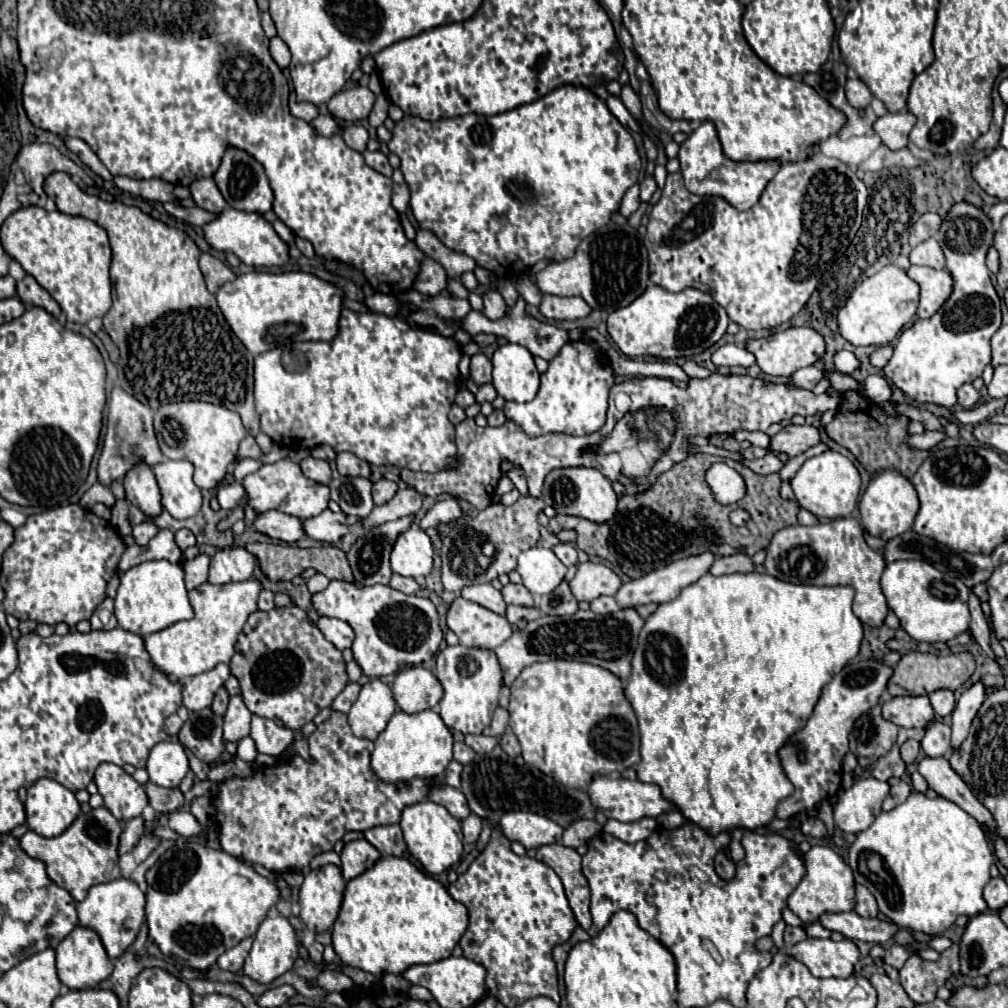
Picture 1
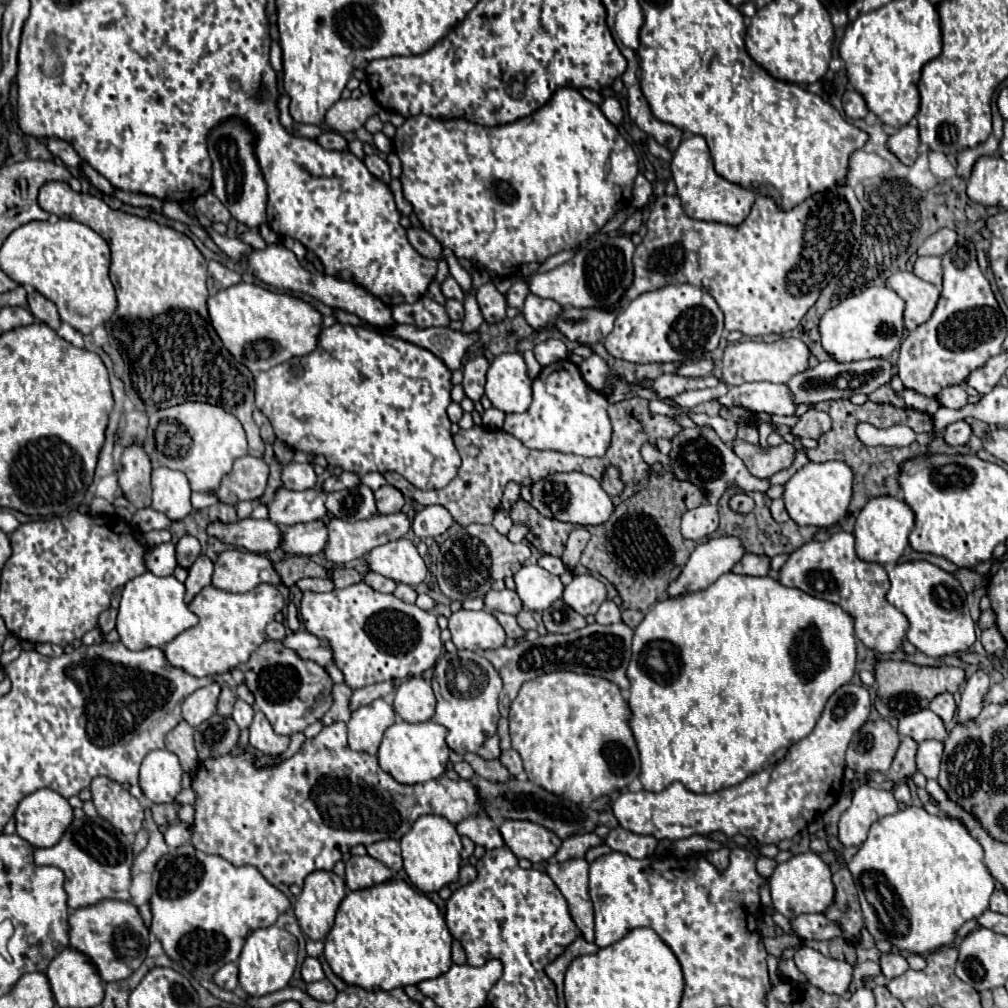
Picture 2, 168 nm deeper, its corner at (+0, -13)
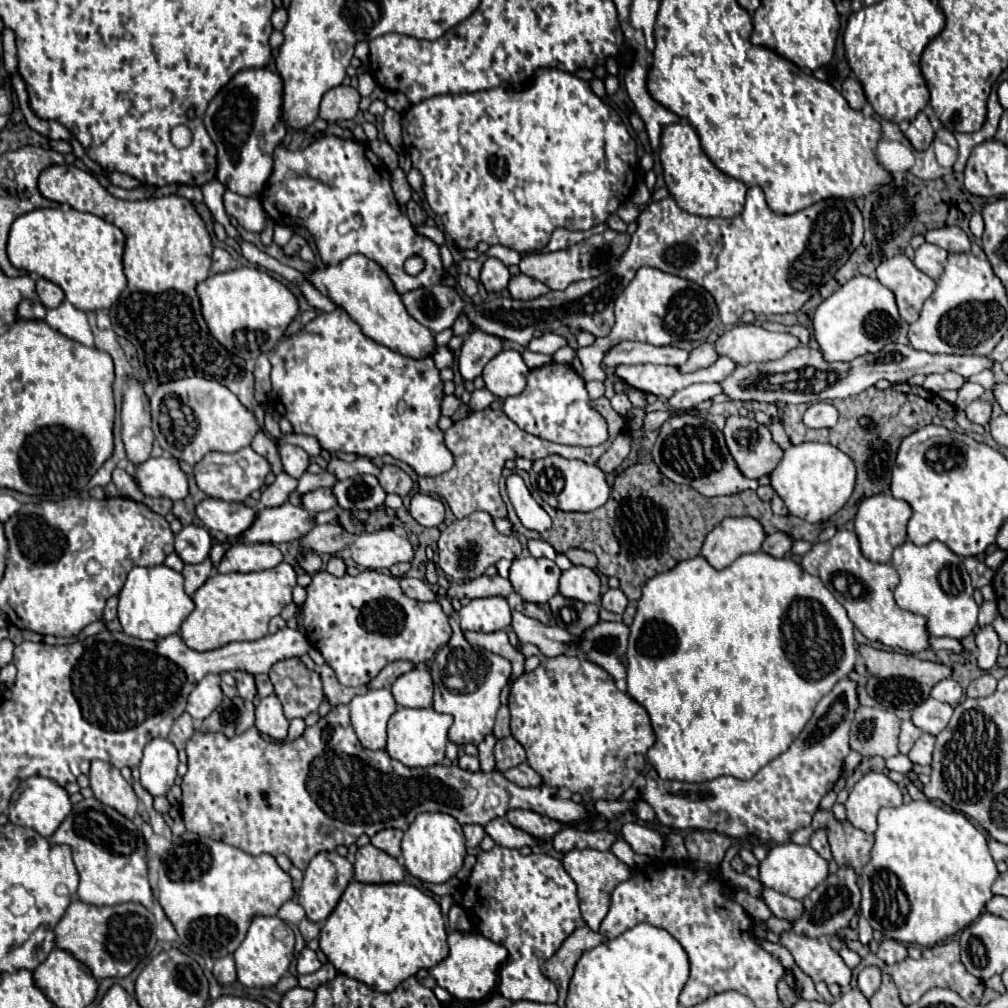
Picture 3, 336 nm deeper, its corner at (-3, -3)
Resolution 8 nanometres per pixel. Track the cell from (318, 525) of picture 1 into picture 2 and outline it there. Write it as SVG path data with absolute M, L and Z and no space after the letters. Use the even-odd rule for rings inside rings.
M322 520L288 526L286 532L282 532L282 536L282 548L296 556L320 554L328 544L328 528Z

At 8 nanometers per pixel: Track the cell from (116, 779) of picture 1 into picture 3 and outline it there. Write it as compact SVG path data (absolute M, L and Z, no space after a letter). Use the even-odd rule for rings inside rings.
M93 760L89 780L91 780L91 790L95 792L95 798L99 802L115 808L117 812L121 812L131 820L135 818L139 800L131 784L121 776L121 772L115 766L101 760Z

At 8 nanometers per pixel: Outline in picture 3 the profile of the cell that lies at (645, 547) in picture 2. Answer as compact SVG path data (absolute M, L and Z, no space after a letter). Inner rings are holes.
M649 462L649 464L629 466L627 470L617 474L615 484L611 488L609 502L591 514L591 524L593 524L591 532L593 534L587 534L587 514L553 510L539 494L532 492L537 503L553 518L553 528L547 530L547 533L539 534L539 532L527 530L519 522L517 514L513 512L513 506L509 502L506 490L506 480L513 473L521 476L526 485L531 487L529 474L526 471L503 469L499 488L503 501L509 508L509 522L513 524L513 532L519 532L527 538L547 539L547 542L555 548L555 552L567 552L569 548L581 548L581 550L593 552L599 560L599 572L605 576L615 576L621 584L619 588L625 592L625 596L631 602L641 598L641 588L649 578L653 578L659 572L671 570L681 560L695 558L701 552L701 544L703 544L705 536L715 526L719 526L719 522L723 518L753 516L763 524L767 534L773 534L777 530L785 530L795 540L801 540L801 538L815 540L817 534L825 528L825 524L819 524L819 526L807 524L807 522L797 520L795 516L787 516L783 520L777 518L775 514L769 512L769 506L763 506L763 500L759 500L759 496L753 490L745 490L745 492L733 494L733 496L719 496L719 498L701 496L691 486L673 484L657 470L657 466L653 462Z

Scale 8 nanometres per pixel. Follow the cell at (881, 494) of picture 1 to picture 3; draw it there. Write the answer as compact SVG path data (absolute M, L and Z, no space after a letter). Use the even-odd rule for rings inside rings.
M877 494L863 500L855 516L855 534L861 542L861 552L867 560L887 564L897 546L907 540L907 522L911 518L911 506L905 500L897 500L891 494Z

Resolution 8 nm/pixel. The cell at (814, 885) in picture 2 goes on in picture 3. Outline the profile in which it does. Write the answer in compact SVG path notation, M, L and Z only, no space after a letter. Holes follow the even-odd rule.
M795 842L773 846L765 856L765 860L759 862L759 882L795 900L805 898L825 878L827 878L827 862L811 846L799 846Z

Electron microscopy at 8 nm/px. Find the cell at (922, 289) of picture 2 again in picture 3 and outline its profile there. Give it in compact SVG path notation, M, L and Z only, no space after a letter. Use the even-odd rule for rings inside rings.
M893 256L883 260L875 270L877 280L895 294L899 316L905 322L915 322L923 308L923 302L933 294L935 282L915 268L905 256Z

